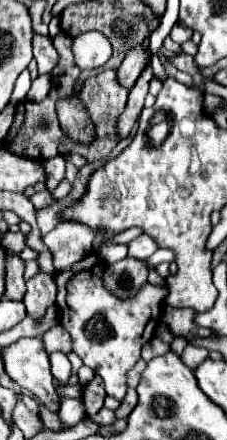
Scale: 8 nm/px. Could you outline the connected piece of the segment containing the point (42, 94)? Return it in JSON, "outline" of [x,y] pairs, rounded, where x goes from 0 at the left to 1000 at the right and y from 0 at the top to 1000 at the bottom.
{"outline":[[[176,170],[167,180],[141,184],[141,198],[123,207],[123,225],[132,230],[185,230],[185,225],[203,225],[220,216],[229,202],[238,202],[238,193],[229,193],[220,175],[211,170]]]}

